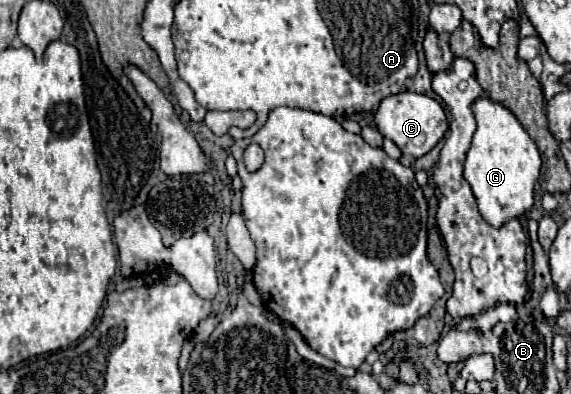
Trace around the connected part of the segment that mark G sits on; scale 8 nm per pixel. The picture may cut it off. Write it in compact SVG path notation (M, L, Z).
M481 97L473 103L473 113L477 119L477 131L467 153L467 183L473 189L481 217L489 225L501 227L503 223L531 211L541 155L523 125L507 107L489 97Z

